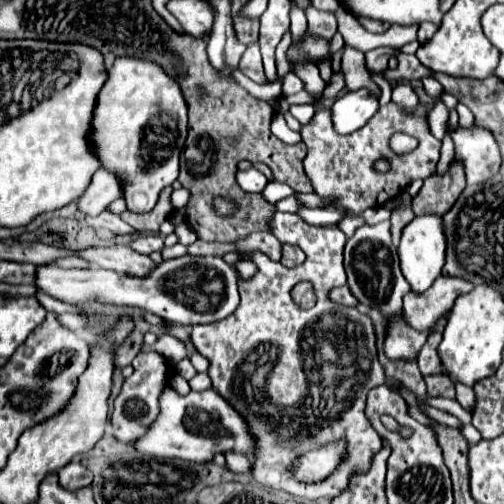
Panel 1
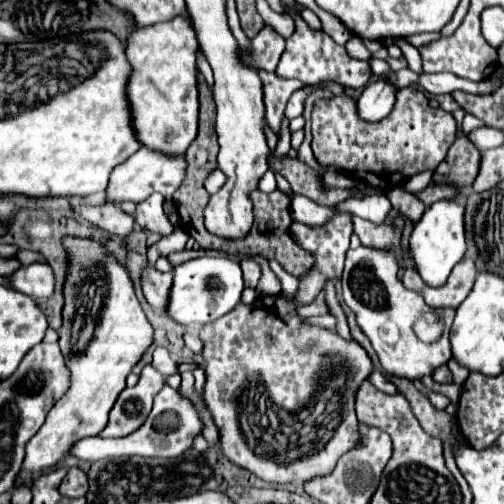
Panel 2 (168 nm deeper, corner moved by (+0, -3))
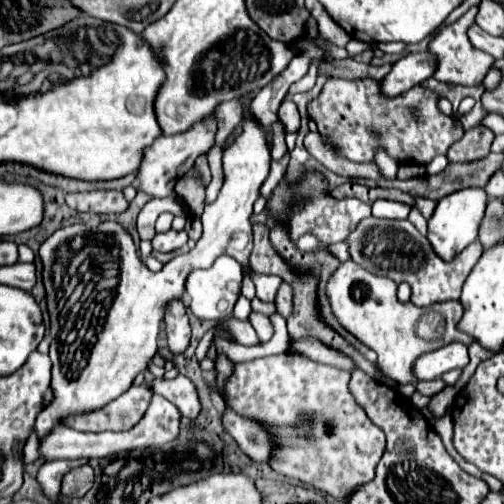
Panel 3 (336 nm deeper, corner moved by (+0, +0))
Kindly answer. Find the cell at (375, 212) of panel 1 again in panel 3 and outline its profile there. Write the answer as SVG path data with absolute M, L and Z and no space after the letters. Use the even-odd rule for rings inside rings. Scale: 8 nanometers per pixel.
M373 216L361 220L359 226L349 234L347 242L351 246L351 258L369 272L375 272L379 276L391 276L391 280L395 280L397 284L407 282L411 286L411 302L415 306L431 306L435 302L459 300L465 278L483 254L481 244L473 242L459 256L455 256L455 260L443 262L433 252L427 238L419 234L409 220L379 220Z

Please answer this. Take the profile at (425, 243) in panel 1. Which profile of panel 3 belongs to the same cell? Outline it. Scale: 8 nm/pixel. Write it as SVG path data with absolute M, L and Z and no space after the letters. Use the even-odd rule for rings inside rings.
M465 188L465 190L453 192L437 202L437 208L427 222L427 226L429 226L427 240L431 242L435 254L441 260L449 262L463 248L467 248L471 242L475 242L477 228L479 228L479 222L483 218L483 212L485 212L485 204L487 204L487 194L481 188Z

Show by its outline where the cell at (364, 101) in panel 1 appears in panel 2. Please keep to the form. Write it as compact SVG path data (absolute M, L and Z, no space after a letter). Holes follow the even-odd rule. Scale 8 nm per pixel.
M381 77L369 83L369 87L365 87L361 97L357 99L359 117L365 121L373 121L373 123L387 117L395 105L397 91L399 89L387 77Z

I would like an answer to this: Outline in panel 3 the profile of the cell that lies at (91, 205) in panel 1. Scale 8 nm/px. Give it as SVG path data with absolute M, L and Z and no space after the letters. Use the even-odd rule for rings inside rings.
M209 116L201 122L197 122L187 132L181 132L175 136L159 136L151 146L147 146L143 150L143 160L141 160L139 172L137 172L137 188L143 190L145 194L149 194L151 198L171 196L175 182L179 178L179 168L185 164L185 172L187 172L201 154L207 154L215 142L215 132L217 132L217 122L213 116Z

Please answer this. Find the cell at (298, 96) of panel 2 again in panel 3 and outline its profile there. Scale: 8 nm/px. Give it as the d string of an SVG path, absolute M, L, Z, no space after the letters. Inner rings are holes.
M283 100L279 108L279 120L285 124L285 132L295 132L299 128L299 112L295 102Z

